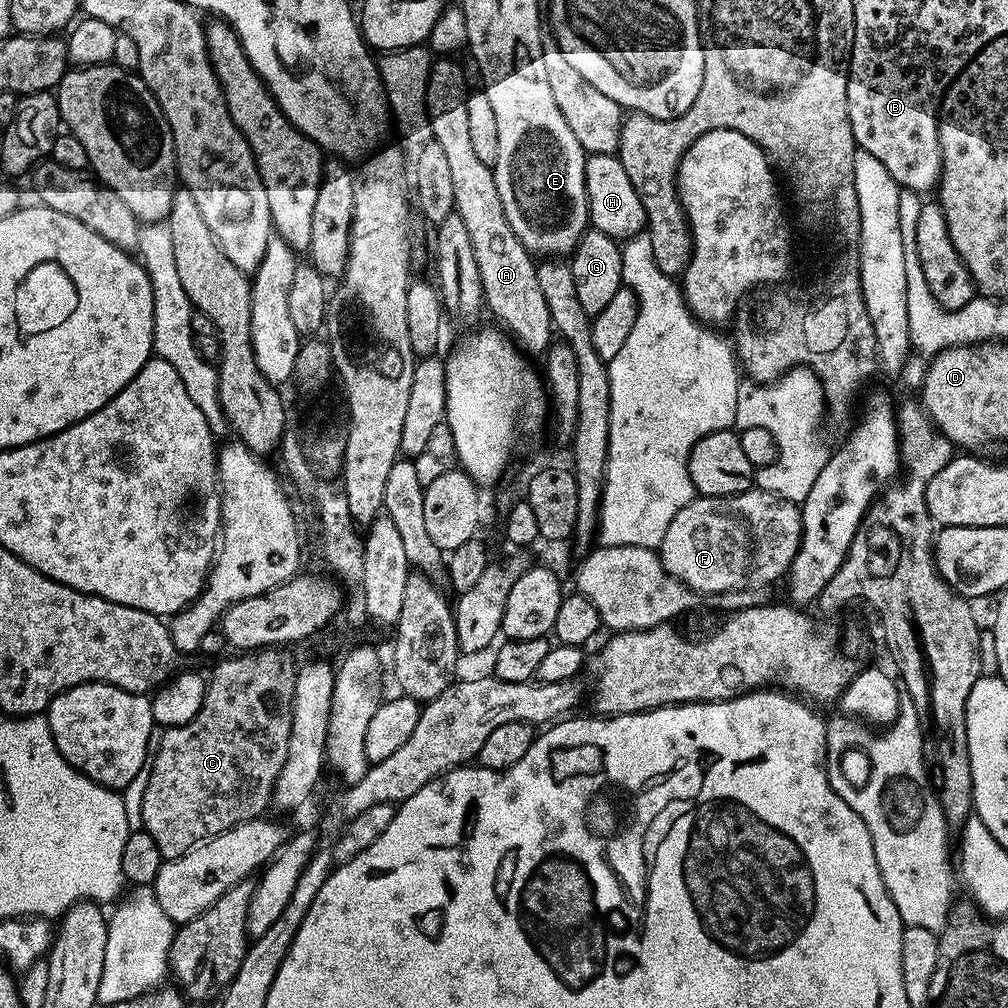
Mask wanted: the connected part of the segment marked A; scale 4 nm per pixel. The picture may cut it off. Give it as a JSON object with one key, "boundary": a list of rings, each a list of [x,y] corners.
{"boundary":[[[436,58],[431,61],[426,82],[426,110],[432,131],[432,139],[442,146],[444,155],[448,160],[448,169],[451,171],[454,186],[454,206],[456,213],[462,218],[466,231],[470,233],[470,242],[474,245],[474,262],[478,262],[478,274],[482,278],[484,303],[487,311],[492,311],[492,316],[497,325],[507,332],[525,353],[547,353],[554,340],[554,329],[550,310],[546,310],[546,297],[538,287],[538,274],[536,273],[537,261],[532,253],[518,242],[518,234],[510,230],[510,222],[506,222],[506,214],[502,210],[502,200],[498,198],[498,186],[494,186],[494,174],[491,164],[478,159],[470,139],[469,120],[467,118],[466,102],[470,85],[464,77],[464,68],[456,58]]]}

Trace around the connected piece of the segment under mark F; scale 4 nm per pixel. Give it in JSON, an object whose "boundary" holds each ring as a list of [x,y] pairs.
{"boundary":[[[755,486],[733,496],[697,495],[685,508],[678,510],[678,514],[674,514],[674,522],[670,522],[666,538],[662,538],[658,549],[660,561],[671,576],[701,594],[772,586],[794,562],[800,545],[801,515],[801,509],[795,503]]]}

